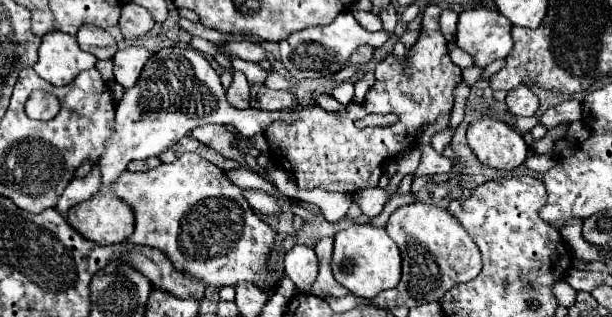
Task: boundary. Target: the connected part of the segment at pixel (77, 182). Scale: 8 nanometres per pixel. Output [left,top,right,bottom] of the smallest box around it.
[57,165,101,215]

